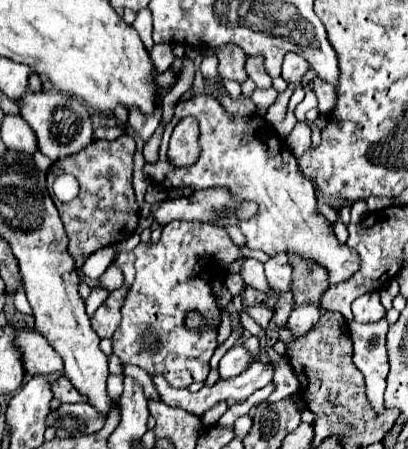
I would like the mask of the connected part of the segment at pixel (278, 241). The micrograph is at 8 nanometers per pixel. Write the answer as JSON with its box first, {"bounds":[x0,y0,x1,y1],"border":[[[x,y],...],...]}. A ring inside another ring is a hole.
{"bounds":[144,95,358,283],"border":[[[198,95],[188,101],[180,99],[174,119],[164,129],[160,159],[156,165],[146,165],[144,171],[154,183],[164,187],[226,187],[236,199],[256,201],[260,205],[256,219],[240,223],[240,229],[246,237],[246,247],[250,249],[262,249],[268,255],[292,249],[298,255],[314,259],[318,265],[326,267],[330,273],[330,283],[340,283],[358,269],[358,253],[338,243],[332,227],[328,227],[326,217],[316,209],[314,185],[300,173],[300,169],[296,169],[296,157],[292,155],[290,147],[280,141],[272,125],[262,117],[230,115],[212,95]],[[188,115],[194,115],[200,123],[200,157],[190,167],[176,167],[166,157],[168,133],[170,127]]]}

